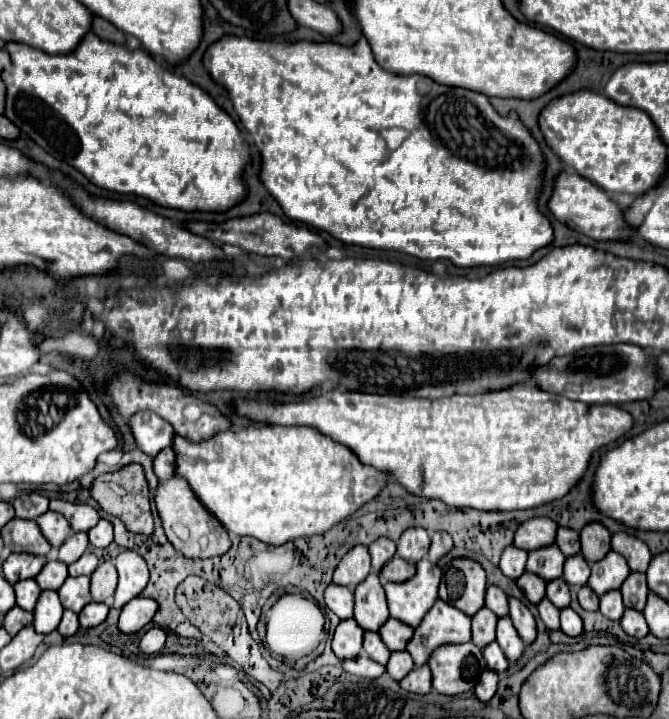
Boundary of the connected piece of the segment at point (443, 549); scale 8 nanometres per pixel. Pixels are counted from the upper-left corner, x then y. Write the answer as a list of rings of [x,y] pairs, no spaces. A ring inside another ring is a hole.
[[[437,531],[433,537],[431,537],[431,549],[429,549],[429,561],[431,563],[439,563],[441,557],[445,557],[451,549],[453,549],[453,539],[449,537],[449,533],[443,533],[443,531]]]

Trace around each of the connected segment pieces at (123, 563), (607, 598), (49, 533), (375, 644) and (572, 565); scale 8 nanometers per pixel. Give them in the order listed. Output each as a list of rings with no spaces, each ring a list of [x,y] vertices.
[[[123,551],[115,559],[115,567],[119,571],[119,585],[115,591],[115,609],[123,609],[125,603],[139,597],[149,581],[149,571],[145,559],[135,551]]]
[[[609,591],[607,595],[601,597],[601,609],[599,609],[607,619],[611,621],[619,621],[625,607],[623,607],[623,601],[621,601],[621,593],[619,591]]]
[[[47,511],[45,515],[41,515],[37,519],[37,525],[53,549],[59,549],[63,541],[73,533],[73,529],[69,527],[69,521],[61,513],[53,513],[53,511]]]
[[[367,631],[367,633],[365,633],[365,641],[363,641],[363,649],[365,649],[365,653],[367,653],[371,659],[375,659],[375,661],[381,663],[381,665],[385,665],[385,663],[389,661],[391,651],[385,647],[385,643],[383,643],[381,637],[379,637],[379,633]]]
[[[573,555],[565,561],[565,573],[563,573],[563,579],[567,585],[577,585],[577,587],[583,587],[587,583],[591,575],[591,569],[589,569],[589,563],[583,559],[583,555]]]

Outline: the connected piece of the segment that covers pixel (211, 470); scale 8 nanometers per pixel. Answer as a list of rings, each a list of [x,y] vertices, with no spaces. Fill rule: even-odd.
[[[247,427],[243,431],[219,431],[215,437],[193,443],[181,435],[173,437],[175,475],[187,479],[191,491],[201,505],[213,513],[229,533],[255,537],[267,545],[283,545],[285,541],[319,535],[355,513],[363,503],[379,495],[389,475],[363,465],[347,447],[331,441],[313,427]]]

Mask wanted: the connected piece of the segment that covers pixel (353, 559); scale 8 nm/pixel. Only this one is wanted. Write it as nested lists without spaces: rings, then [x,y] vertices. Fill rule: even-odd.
[[[357,545],[337,565],[335,575],[333,575],[333,583],[335,585],[345,585],[349,589],[355,589],[369,573],[371,573],[369,551],[367,551],[367,547]]]

